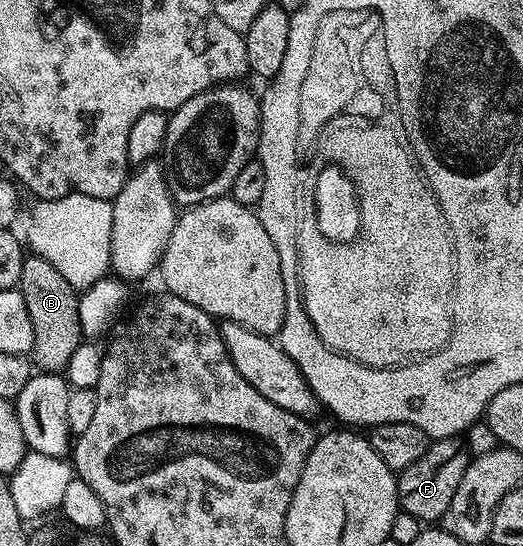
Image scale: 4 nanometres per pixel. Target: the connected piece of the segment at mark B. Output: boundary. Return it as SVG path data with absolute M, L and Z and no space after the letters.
M34 255L22 260L17 289L24 298L35 331L31 352L34 366L46 374L62 372L83 341L78 313L79 293L69 281L60 276L60 272L49 261Z

